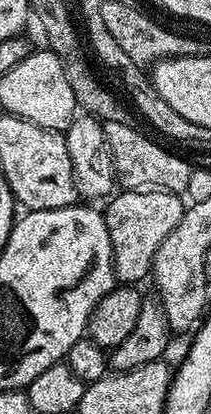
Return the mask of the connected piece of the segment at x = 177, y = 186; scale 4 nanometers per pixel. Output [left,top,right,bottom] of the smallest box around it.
[104,122,193,193]

